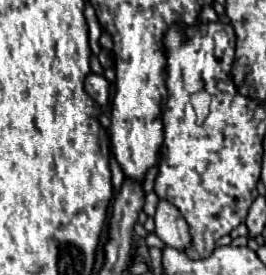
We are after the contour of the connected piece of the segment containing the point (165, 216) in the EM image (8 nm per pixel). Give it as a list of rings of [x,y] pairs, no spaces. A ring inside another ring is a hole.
[[[159,200],[157,212],[155,212],[155,234],[171,248],[183,250],[189,246],[191,236],[187,230],[187,222],[183,222],[183,216],[175,206],[167,200]]]

